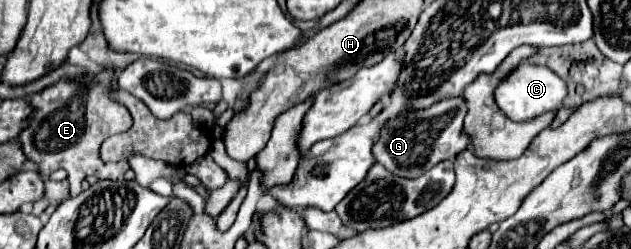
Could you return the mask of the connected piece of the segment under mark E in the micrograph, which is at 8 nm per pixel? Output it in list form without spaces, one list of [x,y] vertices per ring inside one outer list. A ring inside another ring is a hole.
[[[112,71],[90,75],[82,81],[60,81],[36,95],[32,95],[32,113],[26,119],[26,127],[20,131],[18,141],[24,155],[38,167],[42,177],[48,177],[56,169],[68,173],[70,195],[80,193],[80,183],[94,175],[98,179],[118,179],[128,169],[128,163],[106,163],[100,157],[100,145],[106,137],[128,131],[132,117],[128,109],[108,97],[112,85]]]

